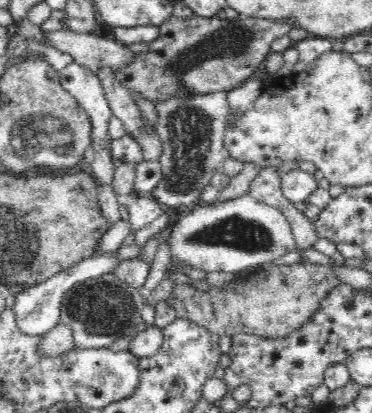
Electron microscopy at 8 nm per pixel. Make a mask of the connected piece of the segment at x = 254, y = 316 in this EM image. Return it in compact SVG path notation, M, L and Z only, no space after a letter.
M308 261L293 265L272 265L253 269L246 276L234 279L208 291L200 291L191 285L174 287L174 309L177 317L193 321L216 336L234 336L249 333L262 338L284 338L294 329L300 329L320 309L324 297L332 292L341 280L335 271L324 265Z

